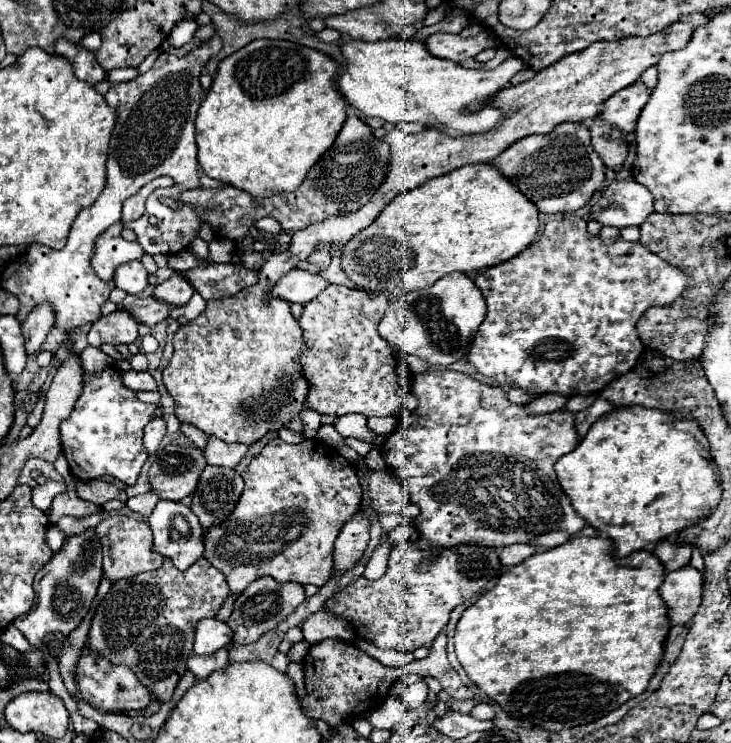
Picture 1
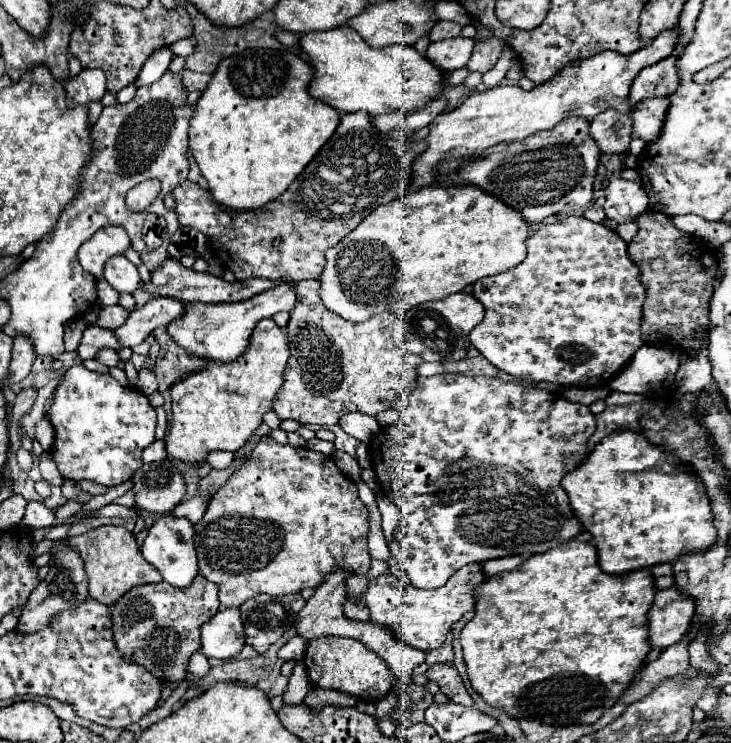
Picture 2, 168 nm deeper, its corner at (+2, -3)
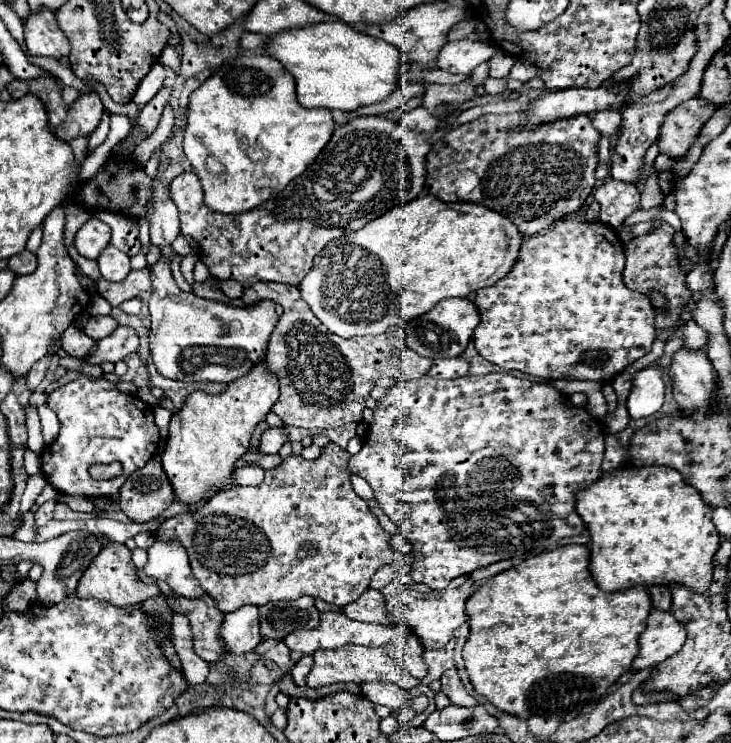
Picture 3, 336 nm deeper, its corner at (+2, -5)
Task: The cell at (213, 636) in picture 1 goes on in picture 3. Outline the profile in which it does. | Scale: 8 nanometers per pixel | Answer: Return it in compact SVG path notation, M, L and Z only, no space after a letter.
M245 605L225 615L219 629L221 645L231 655L243 655L253 651L261 643L259 635L259 611L255 605Z

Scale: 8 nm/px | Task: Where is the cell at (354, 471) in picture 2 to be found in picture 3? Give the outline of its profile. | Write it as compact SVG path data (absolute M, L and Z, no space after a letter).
M351 475L351 485L353 485L355 493L357 493L359 497L363 497L365 501L373 499L373 491L371 491L369 483L367 483L363 477L359 477L359 475Z

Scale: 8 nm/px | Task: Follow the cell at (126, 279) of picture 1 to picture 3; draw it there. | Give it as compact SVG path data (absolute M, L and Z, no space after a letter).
M113 245L105 247L105 251L99 255L97 263L99 263L101 275L107 281L113 281L113 283L121 283L129 275L129 271L131 271L129 257L123 251L115 249Z

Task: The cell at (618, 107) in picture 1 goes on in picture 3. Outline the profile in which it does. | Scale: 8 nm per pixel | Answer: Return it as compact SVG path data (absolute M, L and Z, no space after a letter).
M697 97L689 103L677 105L673 111L669 111L669 115L665 115L661 123L661 135L657 139L659 153L673 159L685 157L689 145L693 143L693 135L701 131L701 125L705 125L711 115L711 103L699 101Z

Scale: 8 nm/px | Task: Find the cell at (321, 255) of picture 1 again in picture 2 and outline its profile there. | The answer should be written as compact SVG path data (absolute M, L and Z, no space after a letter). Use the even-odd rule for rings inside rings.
M365 111L347 113L315 159L289 185L285 201L277 199L257 211L233 211L219 207L207 189L185 179L173 189L175 213L181 227L197 229L219 249L221 261L237 279L317 279L325 265L325 249L337 245L379 205L391 203L409 191L413 161L425 149L425 141L409 145L391 133L377 131ZM341 171L349 171L349 177ZM275 239L281 239L281 243L273 245Z

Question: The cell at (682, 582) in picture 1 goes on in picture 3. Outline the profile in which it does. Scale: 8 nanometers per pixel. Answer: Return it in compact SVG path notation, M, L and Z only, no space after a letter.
M651 611L647 617L647 629L639 637L639 655L633 661L633 669L655 667L669 659L685 643L685 627L673 617L671 611Z

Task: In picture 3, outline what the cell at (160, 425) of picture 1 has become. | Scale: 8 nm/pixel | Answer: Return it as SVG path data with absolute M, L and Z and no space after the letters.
M155 407L153 409L153 415L155 415L155 425L157 425L157 429L159 429L159 435L161 435L161 439L165 439L167 437L167 433L169 433L169 421L171 421L171 411L169 409L163 409L163 407Z

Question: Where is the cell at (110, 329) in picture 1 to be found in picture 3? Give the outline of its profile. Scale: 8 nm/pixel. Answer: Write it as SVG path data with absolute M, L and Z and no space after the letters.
M73 325L63 333L61 339L63 339L63 349L73 357L85 357L95 345L95 339L89 339L85 333L75 329Z

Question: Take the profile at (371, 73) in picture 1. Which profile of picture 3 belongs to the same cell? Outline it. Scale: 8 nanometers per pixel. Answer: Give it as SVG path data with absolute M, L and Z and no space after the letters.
M335 19L277 33L275 37L271 37L265 53L279 59L295 77L297 101L307 109L325 107L331 111L339 109L351 113L359 107L383 103L401 85L401 51Z

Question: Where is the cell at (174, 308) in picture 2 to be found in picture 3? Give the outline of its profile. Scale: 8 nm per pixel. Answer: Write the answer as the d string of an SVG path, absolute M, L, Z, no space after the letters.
M117 327L109 337L97 341L97 349L95 355L89 363L101 365L103 361L111 361L117 363L123 357L127 357L129 353L135 353L139 349L139 335L133 327Z

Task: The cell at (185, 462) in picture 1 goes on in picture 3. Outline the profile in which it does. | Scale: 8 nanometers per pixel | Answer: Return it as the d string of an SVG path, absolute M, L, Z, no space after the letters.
M159 455L149 459L141 471L129 475L119 491L119 507L135 523L161 517L173 501L173 487L169 487L169 477L165 477Z

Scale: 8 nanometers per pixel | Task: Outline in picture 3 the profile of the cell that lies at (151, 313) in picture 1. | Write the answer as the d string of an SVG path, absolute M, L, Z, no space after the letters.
M103 315L103 317L89 317L87 325L83 327L83 333L99 341L111 335L115 329L117 329L117 321L111 315Z

